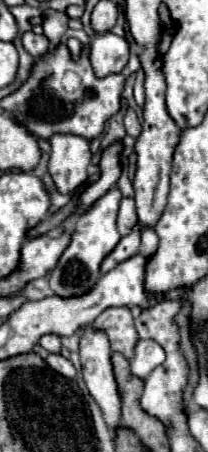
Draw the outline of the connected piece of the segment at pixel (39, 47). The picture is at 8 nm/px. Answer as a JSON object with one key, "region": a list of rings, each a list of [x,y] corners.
{"region":[[[25,32],[23,34],[23,48],[31,54],[31,56],[41,56],[47,52],[49,48],[49,42],[43,34],[35,34],[35,32]]]}

